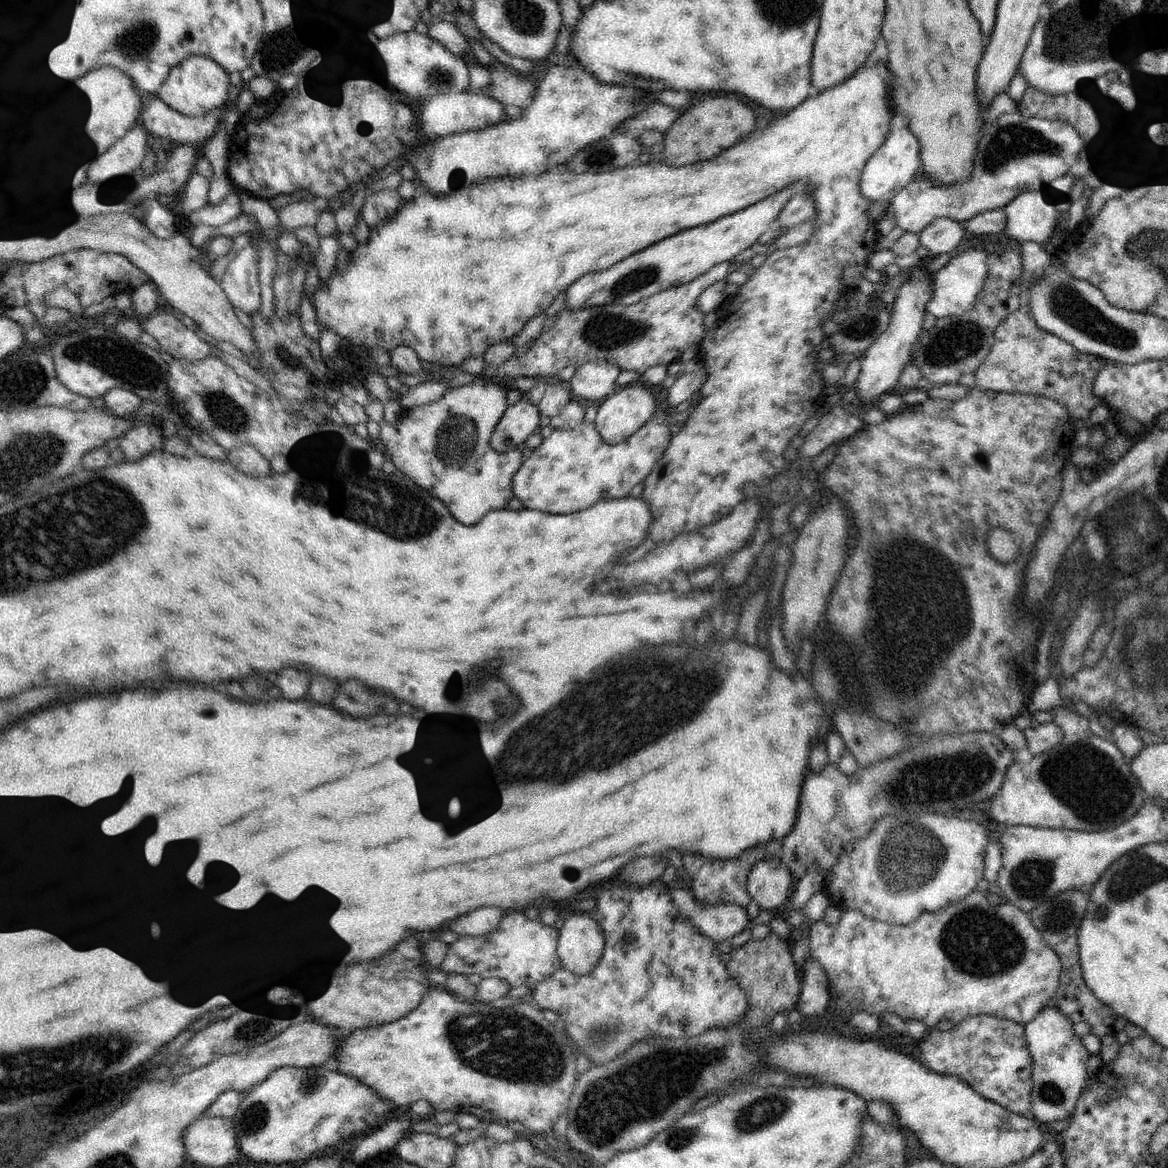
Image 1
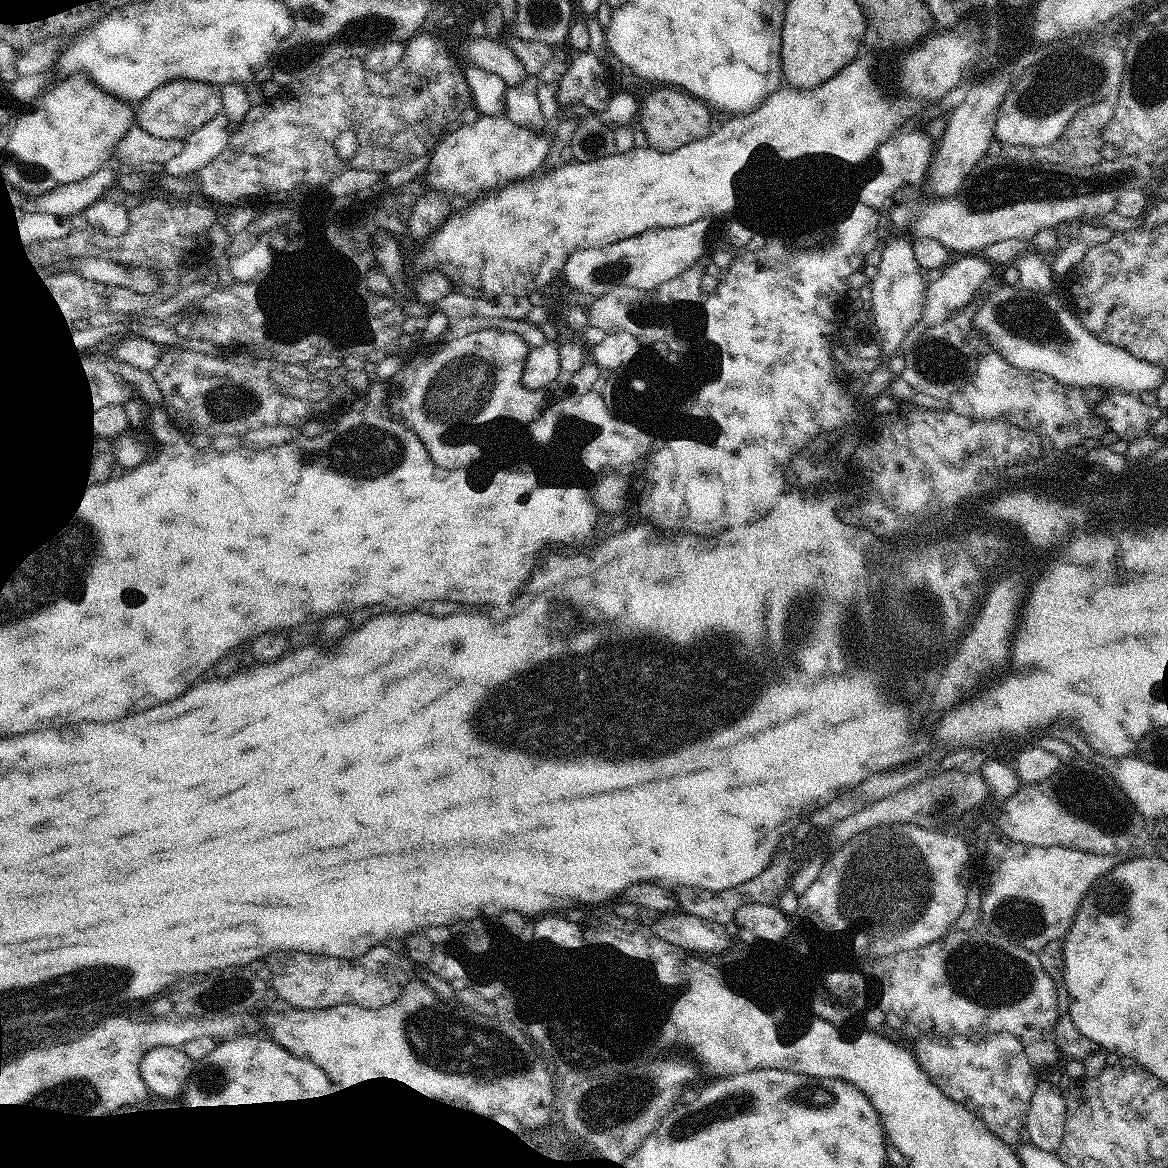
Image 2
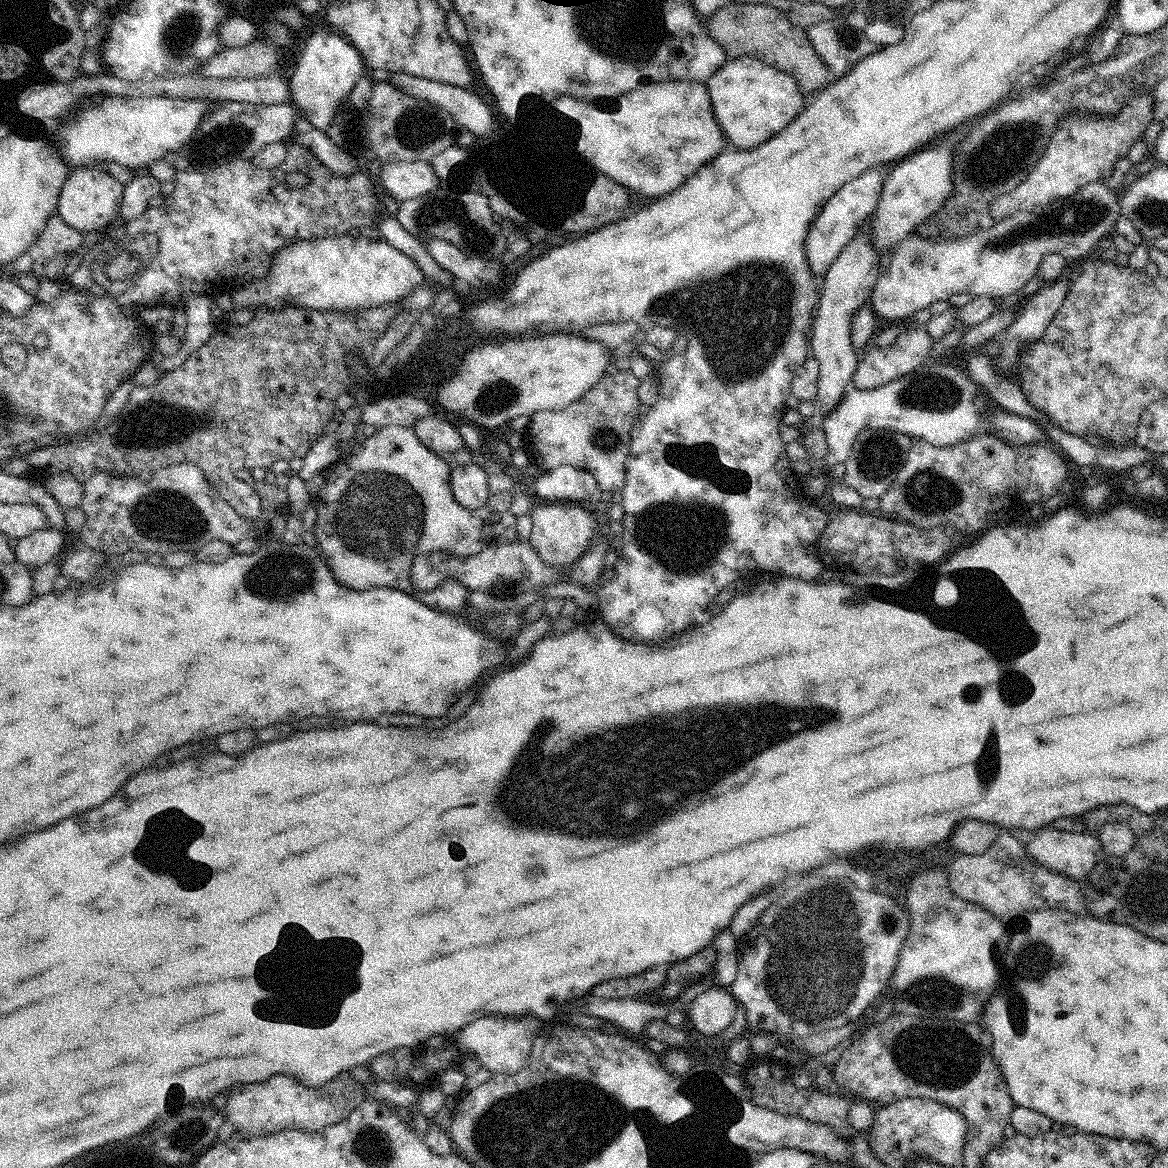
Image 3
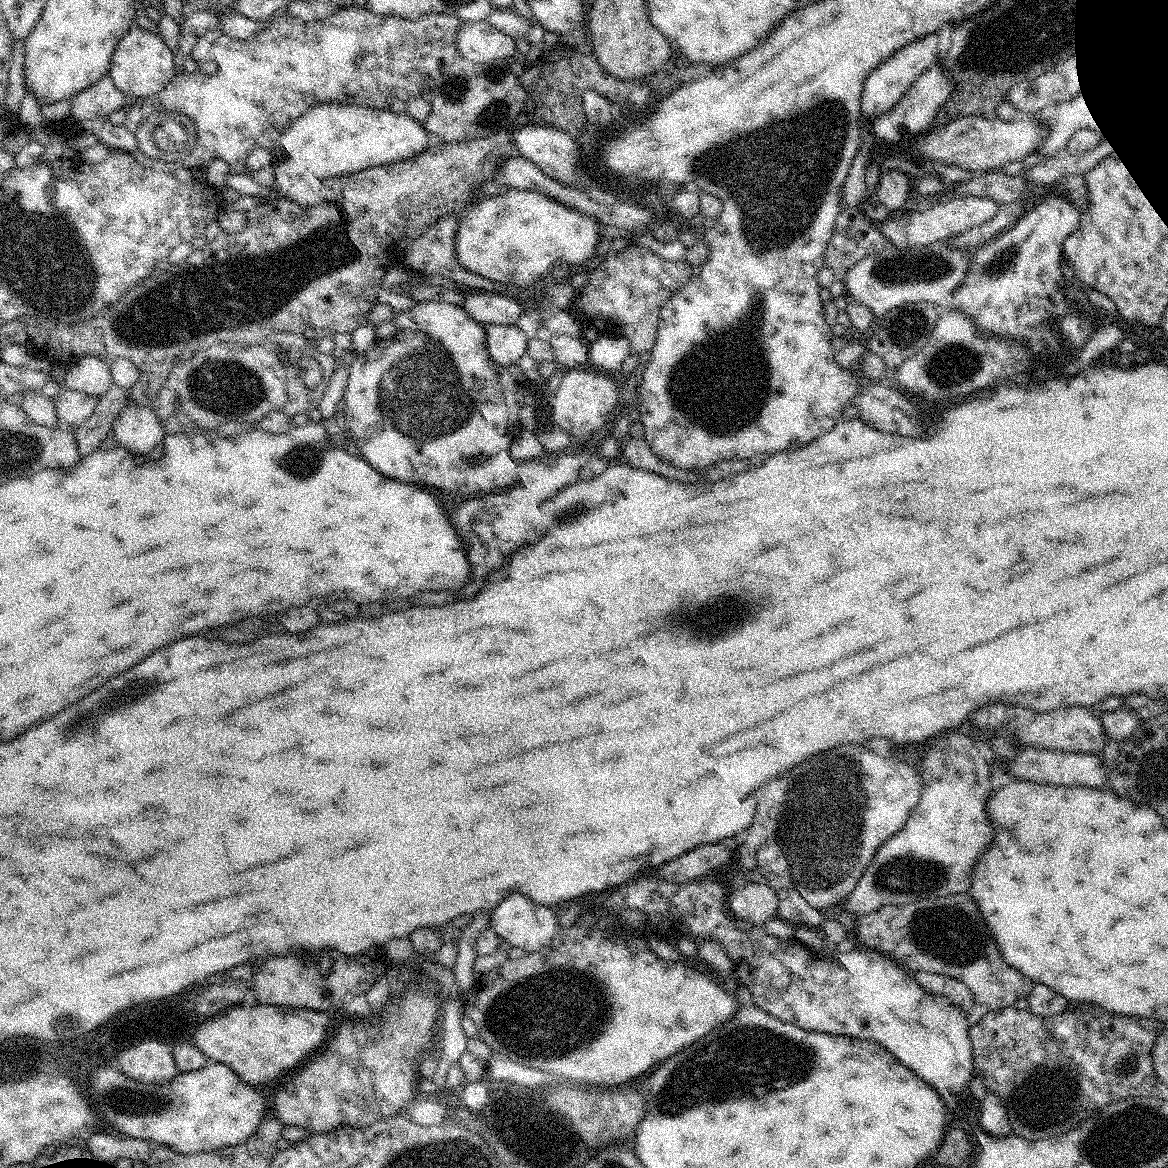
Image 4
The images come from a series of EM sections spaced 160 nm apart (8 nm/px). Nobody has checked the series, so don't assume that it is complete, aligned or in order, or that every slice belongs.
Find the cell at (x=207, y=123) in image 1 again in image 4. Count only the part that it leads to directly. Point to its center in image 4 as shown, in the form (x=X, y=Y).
(x=99, y=103)

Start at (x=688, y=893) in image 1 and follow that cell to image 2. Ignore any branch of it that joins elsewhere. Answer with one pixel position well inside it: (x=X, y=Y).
(x=699, y=936)

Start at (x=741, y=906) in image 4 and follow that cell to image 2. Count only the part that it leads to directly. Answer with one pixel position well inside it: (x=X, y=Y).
(x=761, y=925)

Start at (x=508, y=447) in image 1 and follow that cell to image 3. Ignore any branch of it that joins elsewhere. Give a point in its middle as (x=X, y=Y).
(x=471, y=487)

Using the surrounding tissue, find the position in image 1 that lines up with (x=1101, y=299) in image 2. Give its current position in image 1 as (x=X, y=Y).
(x=1114, y=264)

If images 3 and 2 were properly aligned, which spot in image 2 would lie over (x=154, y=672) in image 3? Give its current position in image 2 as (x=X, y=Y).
(x=217, y=564)

